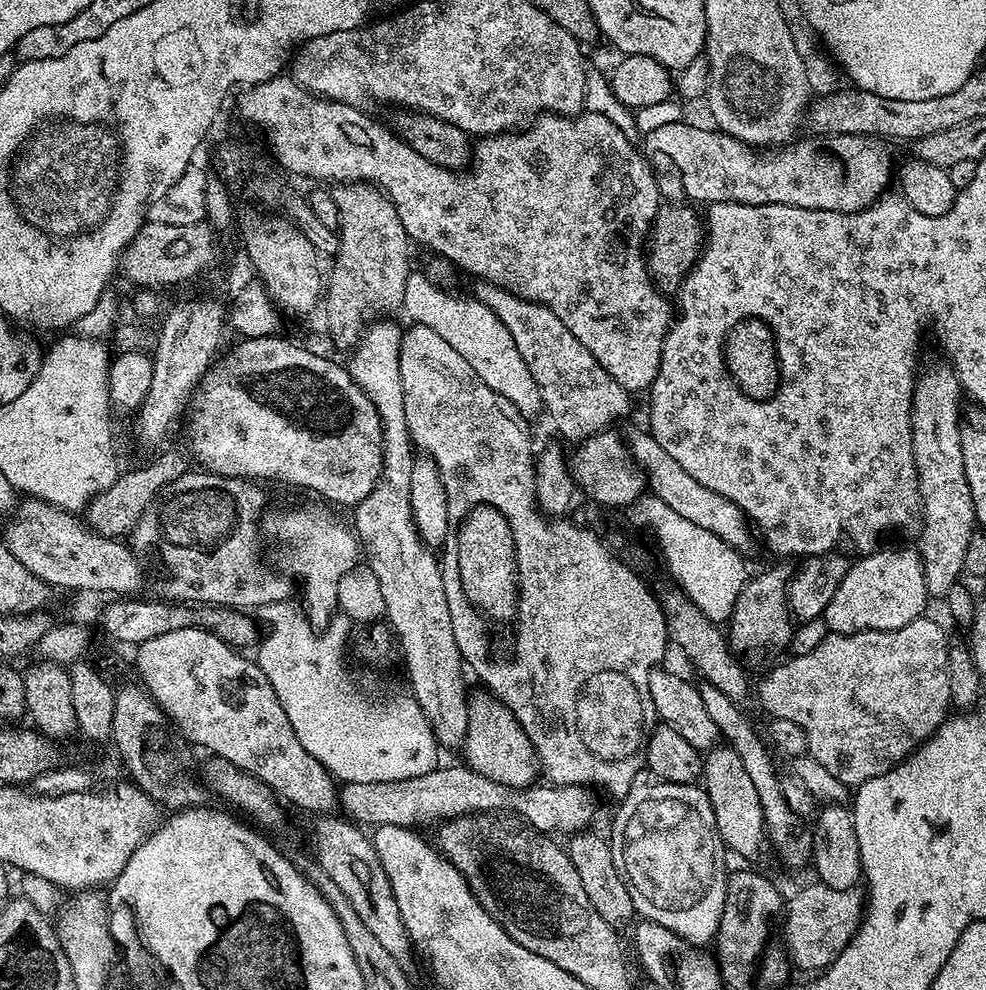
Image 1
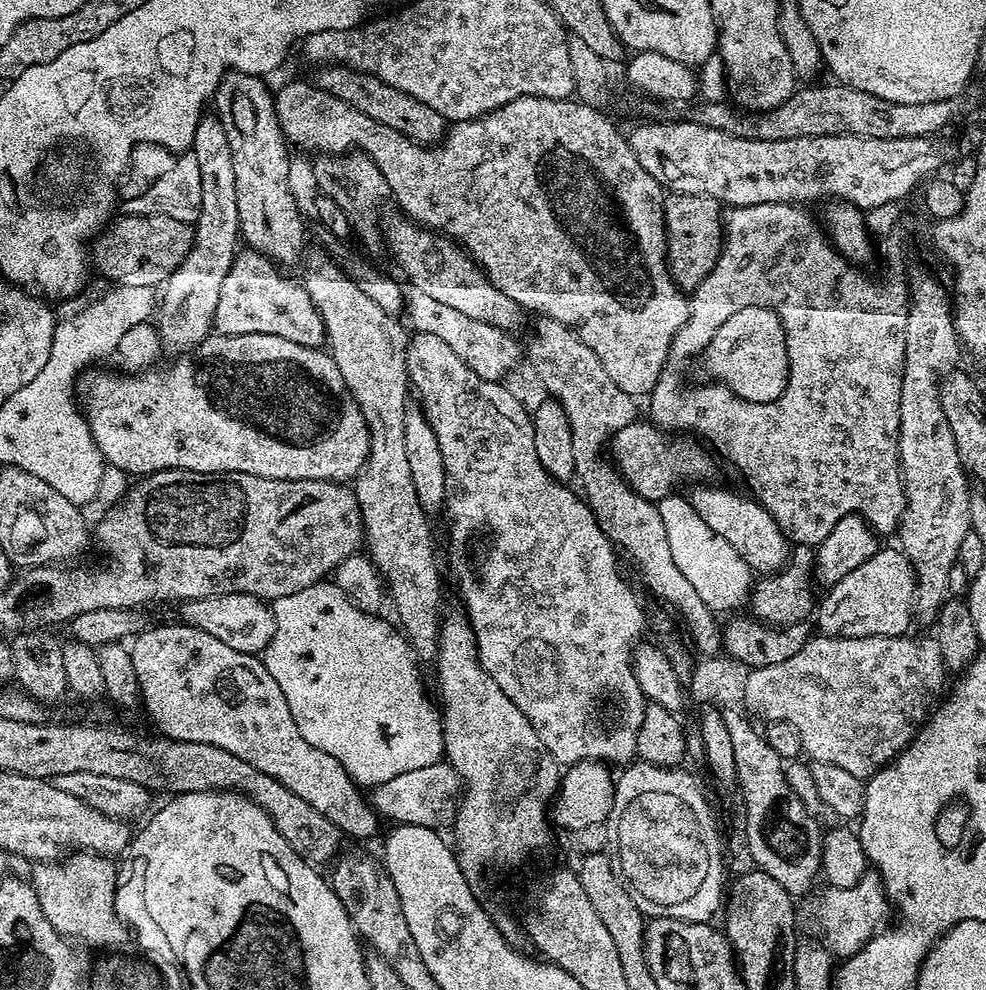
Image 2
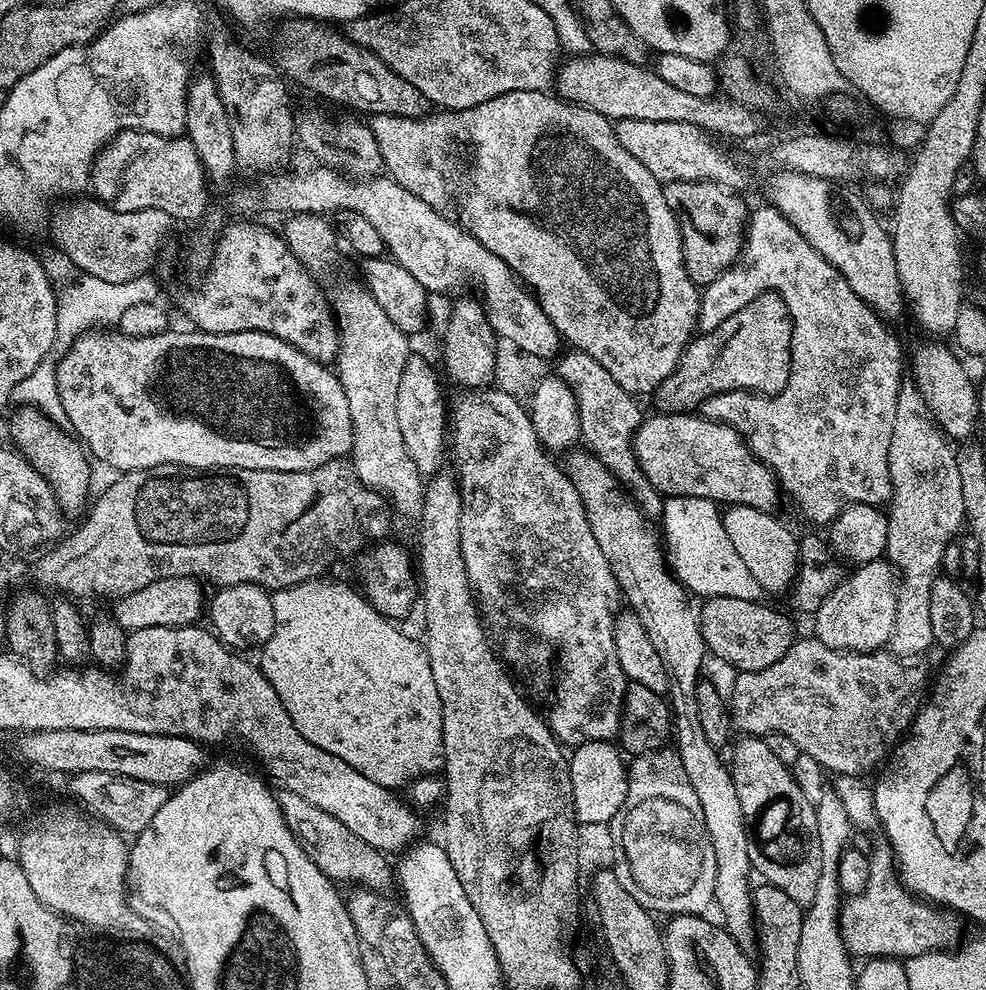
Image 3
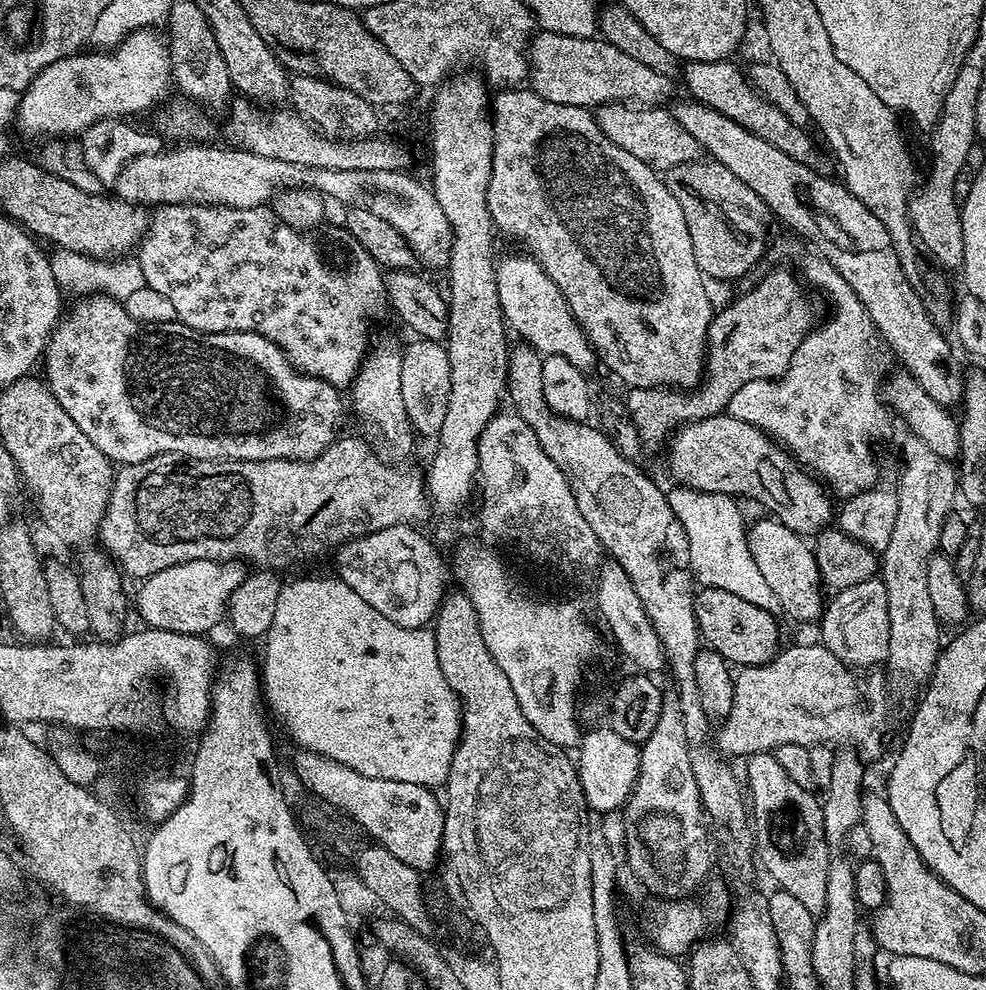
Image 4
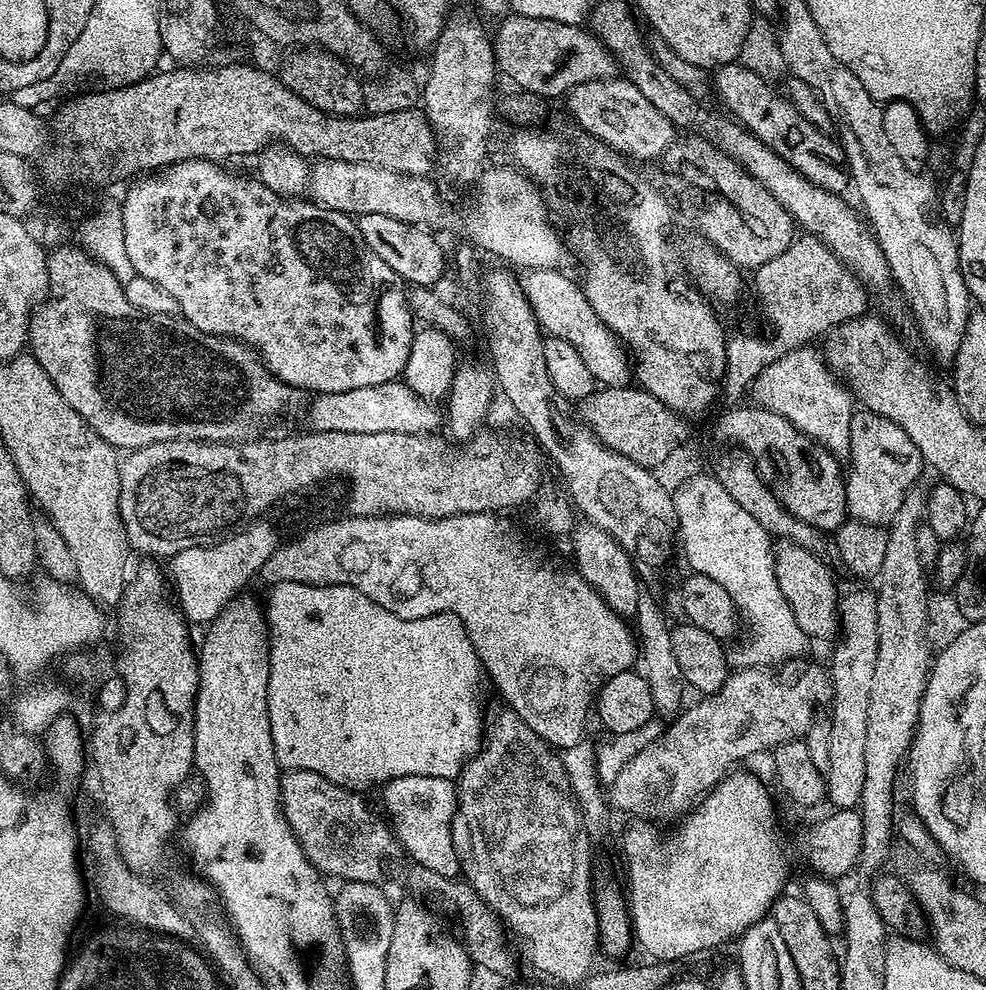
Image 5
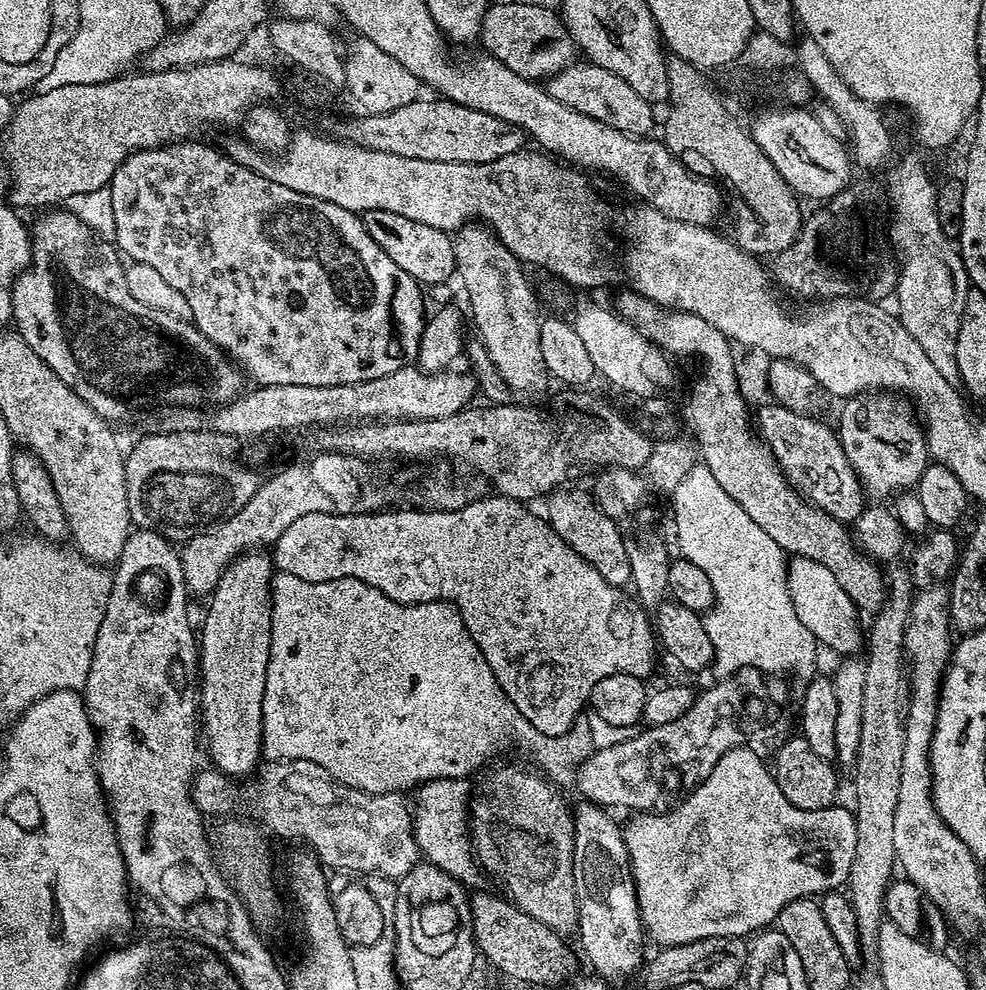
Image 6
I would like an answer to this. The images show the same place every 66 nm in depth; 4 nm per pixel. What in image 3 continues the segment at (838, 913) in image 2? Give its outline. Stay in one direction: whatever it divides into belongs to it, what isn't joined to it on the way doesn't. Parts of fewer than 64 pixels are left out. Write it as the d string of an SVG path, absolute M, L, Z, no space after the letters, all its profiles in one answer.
M880 842L873 852L870 852L870 878L866 884L866 890L862 894L847 897L840 909L840 933L844 944L853 957L859 958L907 958L952 950L961 943L960 935L964 932L965 921L958 912L950 908L937 906L911 892L904 886L896 863L896 857L892 854L892 846L887 842Z

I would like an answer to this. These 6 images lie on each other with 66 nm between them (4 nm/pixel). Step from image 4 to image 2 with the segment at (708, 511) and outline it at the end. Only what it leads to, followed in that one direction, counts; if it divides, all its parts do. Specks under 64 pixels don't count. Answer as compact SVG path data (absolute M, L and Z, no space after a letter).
M680 494L664 496L658 502L658 507L662 514L662 522L666 522L666 538L670 538L670 554L674 554L674 566L678 566L678 570L682 570L682 574L686 574L690 586L694 586L694 590L698 590L702 602L706 602L706 606L710 606L717 614L728 611L731 613L736 610L731 610L731 608L738 607L740 603L743 605L749 599L749 593L752 591L754 573L748 563L738 554L738 550L734 550L734 546L730 546L730 542L726 542L726 538L714 534L714 530L710 530L710 526L706 526L706 522L702 522L702 518L698 518L691 499L684 497L683 500Z

